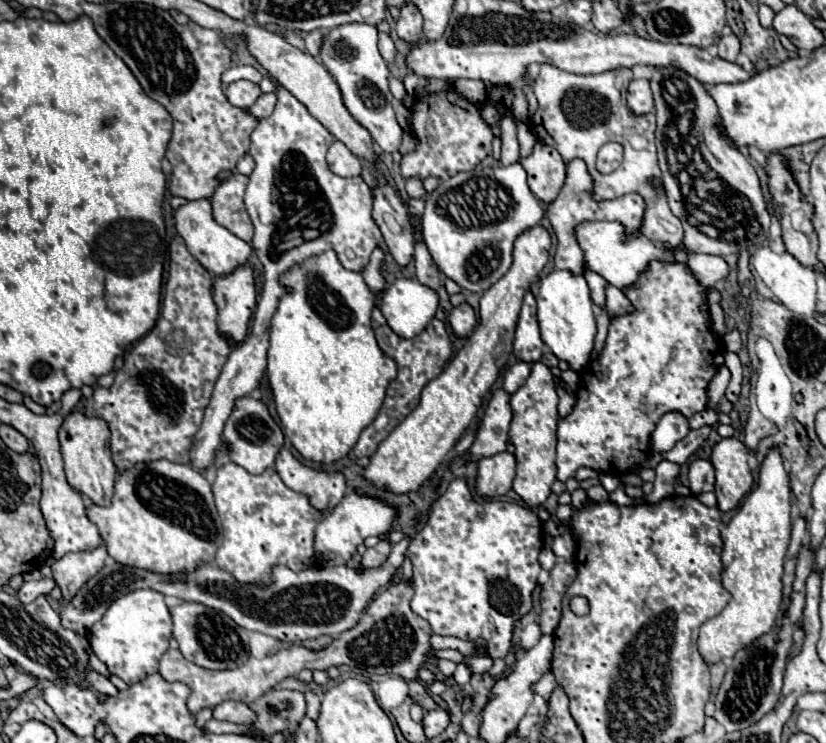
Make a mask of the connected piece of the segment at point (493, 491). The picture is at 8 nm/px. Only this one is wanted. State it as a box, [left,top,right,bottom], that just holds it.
[476,452,516,500]

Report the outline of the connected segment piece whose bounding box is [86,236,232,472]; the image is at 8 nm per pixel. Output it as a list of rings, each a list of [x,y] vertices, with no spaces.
[[[174,236],[170,244],[170,274],[164,290],[166,292],[162,300],[162,312],[156,326],[132,346],[132,350],[128,352],[128,360],[116,372],[114,384],[110,388],[98,386],[94,390],[94,396],[86,400],[86,414],[98,416],[108,422],[114,446],[112,458],[118,472],[130,468],[136,462],[160,458],[190,464],[192,438],[202,424],[204,410],[210,404],[214,384],[220,376],[220,368],[232,352],[232,348],[226,344],[226,340],[220,336],[216,328],[216,304],[212,302],[212,274],[188,252],[180,236]]]

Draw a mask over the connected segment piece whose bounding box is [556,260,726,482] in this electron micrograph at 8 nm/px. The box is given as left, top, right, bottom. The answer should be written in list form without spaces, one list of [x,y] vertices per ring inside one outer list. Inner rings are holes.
[[[652,260],[648,264],[648,268],[640,274],[638,282],[624,288],[624,294],[626,298],[632,302],[634,306],[634,312],[626,314],[626,316],[616,316],[612,318],[610,322],[610,332],[608,332],[608,338],[606,338],[606,344],[602,348],[602,352],[598,354],[596,360],[590,360],[588,362],[588,374],[582,372],[582,378],[586,382],[586,378],[594,378],[594,382],[588,382],[588,384],[582,384],[582,388],[576,392],[576,404],[574,404],[574,410],[572,414],[568,414],[566,418],[560,420],[558,424],[558,458],[556,458],[556,466],[558,466],[558,480],[560,482],[566,482],[570,476],[574,476],[574,472],[580,468],[580,466],[586,466],[586,468],[592,468],[596,472],[602,472],[602,474],[628,474],[628,472],[634,472],[638,464],[642,464],[648,456],[650,456],[650,434],[656,426],[656,422],[666,414],[666,412],[680,412],[684,414],[686,418],[692,418],[696,412],[702,412],[706,410],[706,404],[708,404],[708,384],[710,380],[714,378],[716,374],[716,368],[724,364],[724,344],[722,344],[722,338],[712,330],[712,320],[710,320],[710,312],[704,310],[704,304],[706,304],[706,288],[696,280],[696,276],[692,274],[692,270],[688,268],[688,264],[684,262],[678,262],[678,260],[670,260],[670,262],[664,262],[664,260]]]

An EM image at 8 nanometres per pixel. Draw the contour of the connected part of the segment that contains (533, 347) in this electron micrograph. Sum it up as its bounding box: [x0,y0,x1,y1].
[514,290,544,362]

